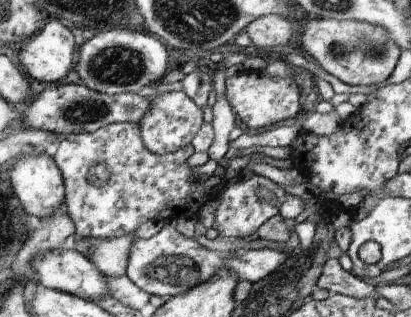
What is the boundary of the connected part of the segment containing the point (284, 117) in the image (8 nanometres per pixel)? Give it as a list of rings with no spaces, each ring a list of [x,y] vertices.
[[[243,70],[225,80],[225,96],[245,130],[257,133],[278,124],[293,122],[302,112],[299,86],[291,79],[269,79],[258,71]]]

